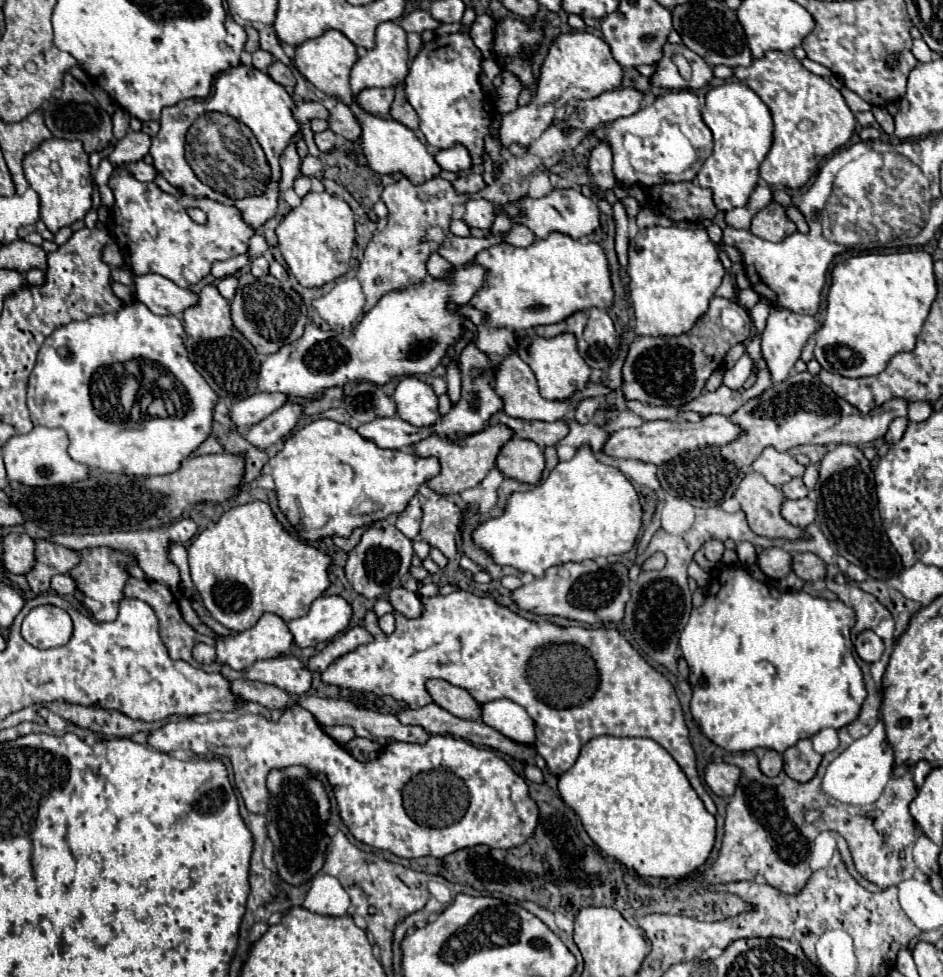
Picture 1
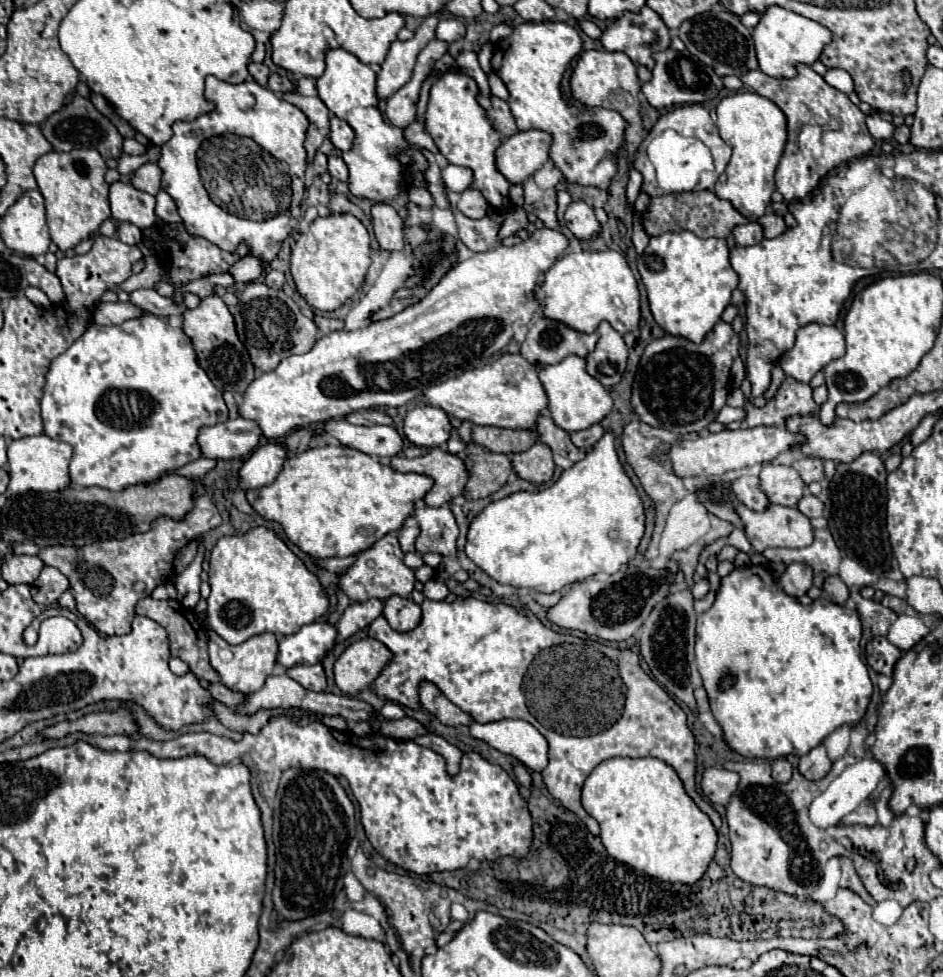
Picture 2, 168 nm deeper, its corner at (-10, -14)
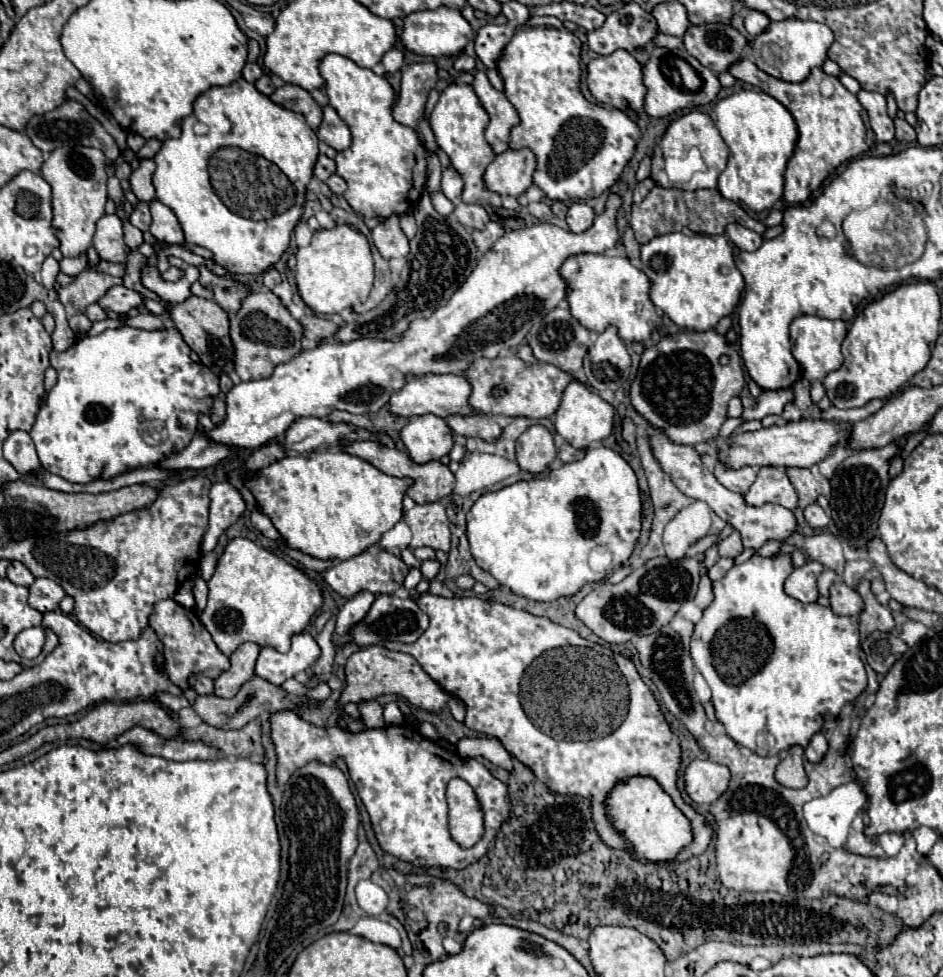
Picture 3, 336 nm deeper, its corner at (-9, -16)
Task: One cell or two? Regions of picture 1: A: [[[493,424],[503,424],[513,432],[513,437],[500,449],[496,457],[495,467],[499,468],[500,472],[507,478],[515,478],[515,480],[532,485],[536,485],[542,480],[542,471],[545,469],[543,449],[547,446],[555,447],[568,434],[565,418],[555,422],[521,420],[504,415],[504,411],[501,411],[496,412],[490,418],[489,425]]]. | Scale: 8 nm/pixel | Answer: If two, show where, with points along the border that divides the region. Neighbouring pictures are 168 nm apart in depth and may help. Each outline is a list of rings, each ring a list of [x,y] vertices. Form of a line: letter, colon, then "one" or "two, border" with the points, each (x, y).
A: two, border (513, 436), (531, 439), (543, 448)

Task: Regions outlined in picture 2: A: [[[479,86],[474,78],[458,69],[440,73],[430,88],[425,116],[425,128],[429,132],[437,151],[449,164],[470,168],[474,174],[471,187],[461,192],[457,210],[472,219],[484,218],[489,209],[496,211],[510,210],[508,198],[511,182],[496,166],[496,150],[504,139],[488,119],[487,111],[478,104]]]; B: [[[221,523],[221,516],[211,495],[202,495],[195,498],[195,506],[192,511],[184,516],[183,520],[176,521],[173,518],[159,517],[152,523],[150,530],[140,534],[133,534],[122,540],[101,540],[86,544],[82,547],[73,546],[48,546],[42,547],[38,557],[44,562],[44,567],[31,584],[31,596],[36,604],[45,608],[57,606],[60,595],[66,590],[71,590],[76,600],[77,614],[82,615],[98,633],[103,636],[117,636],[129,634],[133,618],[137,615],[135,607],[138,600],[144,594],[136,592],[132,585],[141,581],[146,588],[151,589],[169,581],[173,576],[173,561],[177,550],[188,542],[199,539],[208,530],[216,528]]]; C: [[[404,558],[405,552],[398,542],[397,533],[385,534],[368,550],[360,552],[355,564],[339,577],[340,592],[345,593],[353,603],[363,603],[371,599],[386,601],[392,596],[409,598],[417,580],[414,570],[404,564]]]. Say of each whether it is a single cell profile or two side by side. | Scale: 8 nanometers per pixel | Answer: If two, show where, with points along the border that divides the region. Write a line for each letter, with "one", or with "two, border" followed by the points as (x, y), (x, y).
A: two, border (471, 187), (474, 187), (482, 195), (489, 208)
B: two, border (45, 565), (55, 567), (67, 579), (69, 588)
C: one

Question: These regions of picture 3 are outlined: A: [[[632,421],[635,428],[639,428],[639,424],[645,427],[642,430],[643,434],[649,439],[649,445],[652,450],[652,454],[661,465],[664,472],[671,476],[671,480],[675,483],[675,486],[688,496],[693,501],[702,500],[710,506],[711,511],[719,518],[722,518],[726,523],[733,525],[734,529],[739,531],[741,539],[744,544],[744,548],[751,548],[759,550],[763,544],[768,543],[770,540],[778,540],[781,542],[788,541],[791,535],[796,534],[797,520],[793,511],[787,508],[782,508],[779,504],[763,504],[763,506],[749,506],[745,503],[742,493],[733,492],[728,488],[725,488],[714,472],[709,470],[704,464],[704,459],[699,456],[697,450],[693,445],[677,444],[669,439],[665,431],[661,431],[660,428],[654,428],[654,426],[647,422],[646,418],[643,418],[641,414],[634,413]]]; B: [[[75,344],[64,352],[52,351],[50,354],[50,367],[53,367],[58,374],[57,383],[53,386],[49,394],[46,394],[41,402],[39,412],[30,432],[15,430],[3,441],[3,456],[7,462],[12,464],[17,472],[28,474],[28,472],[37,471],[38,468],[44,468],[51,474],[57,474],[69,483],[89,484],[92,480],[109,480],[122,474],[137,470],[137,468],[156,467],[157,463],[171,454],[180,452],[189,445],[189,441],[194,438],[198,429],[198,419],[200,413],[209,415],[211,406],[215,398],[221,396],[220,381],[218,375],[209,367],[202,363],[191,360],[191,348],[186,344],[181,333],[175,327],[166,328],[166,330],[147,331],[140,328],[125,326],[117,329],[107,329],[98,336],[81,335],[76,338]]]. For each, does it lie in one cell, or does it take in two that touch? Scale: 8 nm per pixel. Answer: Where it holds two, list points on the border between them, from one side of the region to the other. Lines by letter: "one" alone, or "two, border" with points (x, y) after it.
A: one
B: two, border (28, 432), (35, 449), (42, 466)

